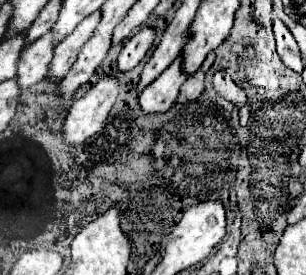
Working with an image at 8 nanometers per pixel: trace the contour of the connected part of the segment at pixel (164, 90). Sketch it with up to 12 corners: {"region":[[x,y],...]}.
{"region":[[181,58],[139,94],[145,114],[163,114],[187,80]]}

